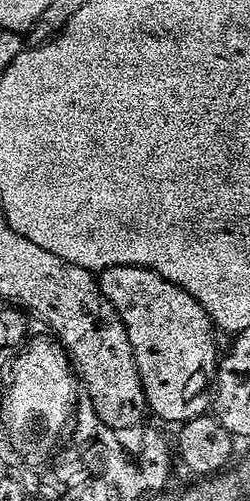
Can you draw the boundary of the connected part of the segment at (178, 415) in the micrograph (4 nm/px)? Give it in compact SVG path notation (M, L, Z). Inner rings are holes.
M113 265L104 267L97 278L101 293L115 306L129 333L150 414L175 425L204 414L217 370L217 331L205 309L185 289L148 267Z

